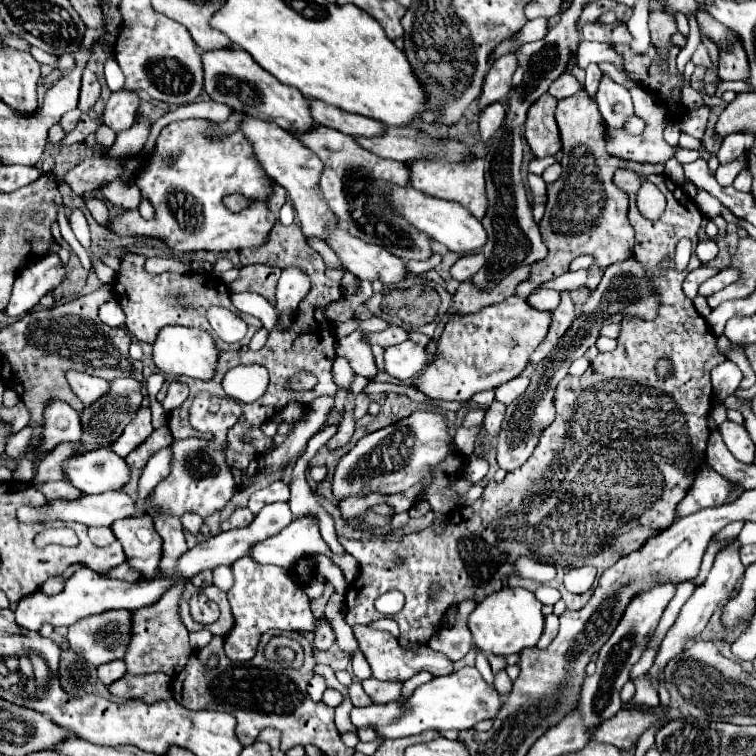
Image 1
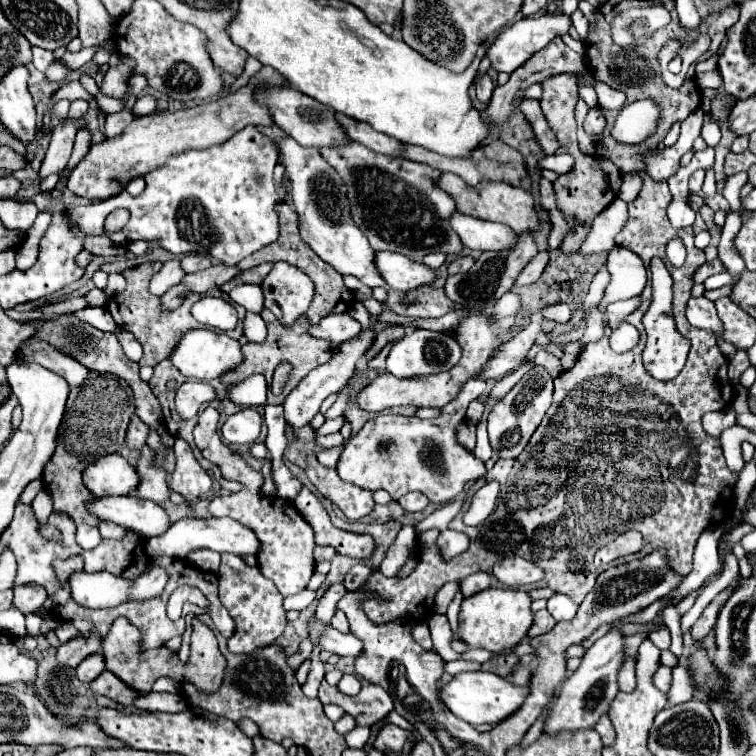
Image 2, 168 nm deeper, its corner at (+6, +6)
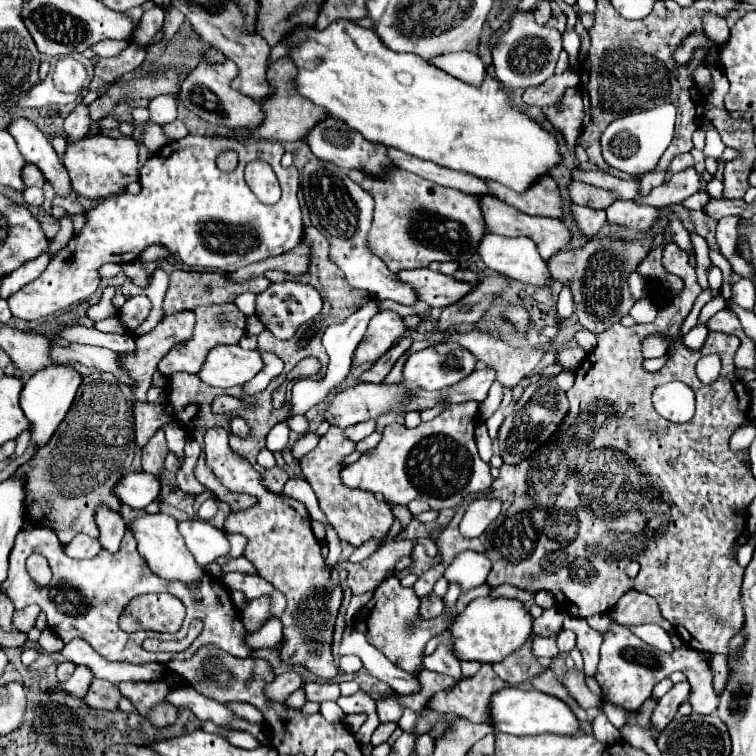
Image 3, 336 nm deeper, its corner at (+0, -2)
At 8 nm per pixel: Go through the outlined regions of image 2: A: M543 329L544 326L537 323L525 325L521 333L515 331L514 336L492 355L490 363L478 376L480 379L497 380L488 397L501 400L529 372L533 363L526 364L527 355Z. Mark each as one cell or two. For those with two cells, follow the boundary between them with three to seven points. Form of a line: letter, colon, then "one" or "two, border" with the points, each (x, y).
A: two, border (525, 364), (511, 370), (497, 380)

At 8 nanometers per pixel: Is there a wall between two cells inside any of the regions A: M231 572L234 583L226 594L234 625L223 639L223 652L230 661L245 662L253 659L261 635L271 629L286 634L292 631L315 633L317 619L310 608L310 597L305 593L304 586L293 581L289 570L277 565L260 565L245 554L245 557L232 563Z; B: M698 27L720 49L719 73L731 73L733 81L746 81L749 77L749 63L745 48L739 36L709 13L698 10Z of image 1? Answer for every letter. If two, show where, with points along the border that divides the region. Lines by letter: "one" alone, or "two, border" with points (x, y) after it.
A: one
B: one

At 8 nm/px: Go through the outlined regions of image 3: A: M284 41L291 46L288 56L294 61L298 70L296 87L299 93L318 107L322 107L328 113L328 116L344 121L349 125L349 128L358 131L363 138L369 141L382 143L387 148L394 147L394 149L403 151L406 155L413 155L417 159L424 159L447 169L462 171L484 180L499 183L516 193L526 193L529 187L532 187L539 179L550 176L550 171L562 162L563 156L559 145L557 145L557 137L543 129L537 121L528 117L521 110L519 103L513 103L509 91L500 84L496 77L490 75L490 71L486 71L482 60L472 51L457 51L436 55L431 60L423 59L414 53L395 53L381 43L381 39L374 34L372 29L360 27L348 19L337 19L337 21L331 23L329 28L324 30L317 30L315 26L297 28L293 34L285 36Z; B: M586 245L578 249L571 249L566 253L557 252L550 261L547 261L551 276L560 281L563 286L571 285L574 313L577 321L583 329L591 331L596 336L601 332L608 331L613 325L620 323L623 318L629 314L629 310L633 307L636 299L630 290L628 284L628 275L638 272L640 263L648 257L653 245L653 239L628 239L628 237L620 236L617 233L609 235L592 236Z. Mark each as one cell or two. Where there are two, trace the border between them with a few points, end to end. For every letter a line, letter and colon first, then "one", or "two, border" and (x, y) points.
A: two, border (427, 61), (456, 78), (475, 85), (481, 83), (487, 71)
B: one

